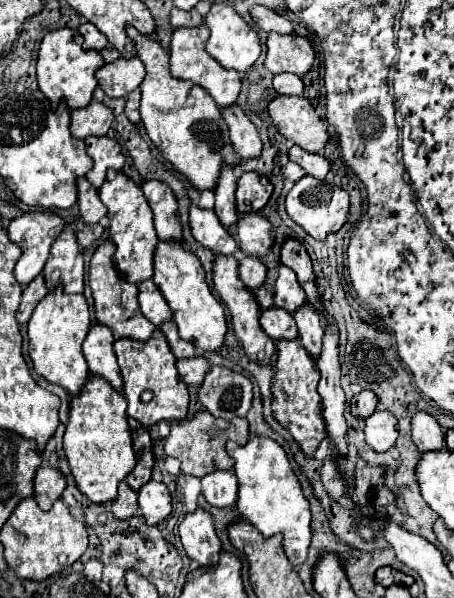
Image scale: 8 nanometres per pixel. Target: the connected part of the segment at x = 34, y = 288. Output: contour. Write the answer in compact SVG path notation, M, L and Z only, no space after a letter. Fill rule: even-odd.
M36 276L28 286L24 286L24 292L22 292L22 302L20 302L20 308L16 312L16 320L24 326L28 320L30 320L30 314L32 314L32 308L36 308L36 304L46 296L48 288L46 288L46 282L44 282L44 276Z

